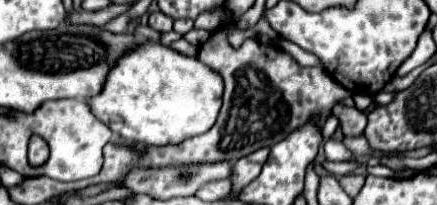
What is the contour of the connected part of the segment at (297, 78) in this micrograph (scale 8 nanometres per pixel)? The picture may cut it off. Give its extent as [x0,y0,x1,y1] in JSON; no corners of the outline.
[142,28,350,166]

